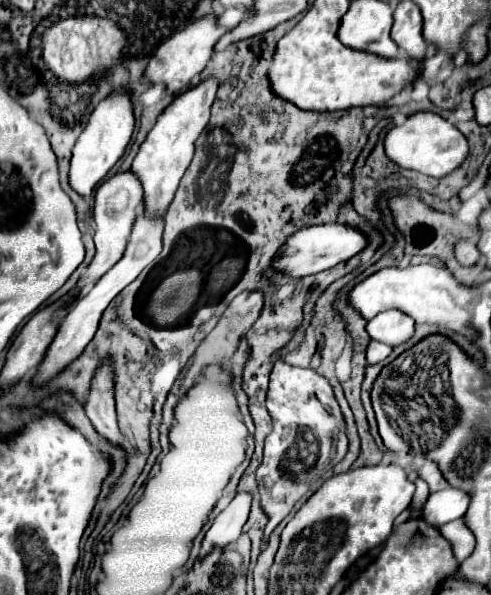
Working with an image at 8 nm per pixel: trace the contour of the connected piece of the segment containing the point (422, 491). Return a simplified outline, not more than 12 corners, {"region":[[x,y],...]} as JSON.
{"region":[[415,479],[417,491],[413,497],[415,511],[411,517],[419,517],[419,507],[425,503],[429,497],[429,487],[425,481]]}

